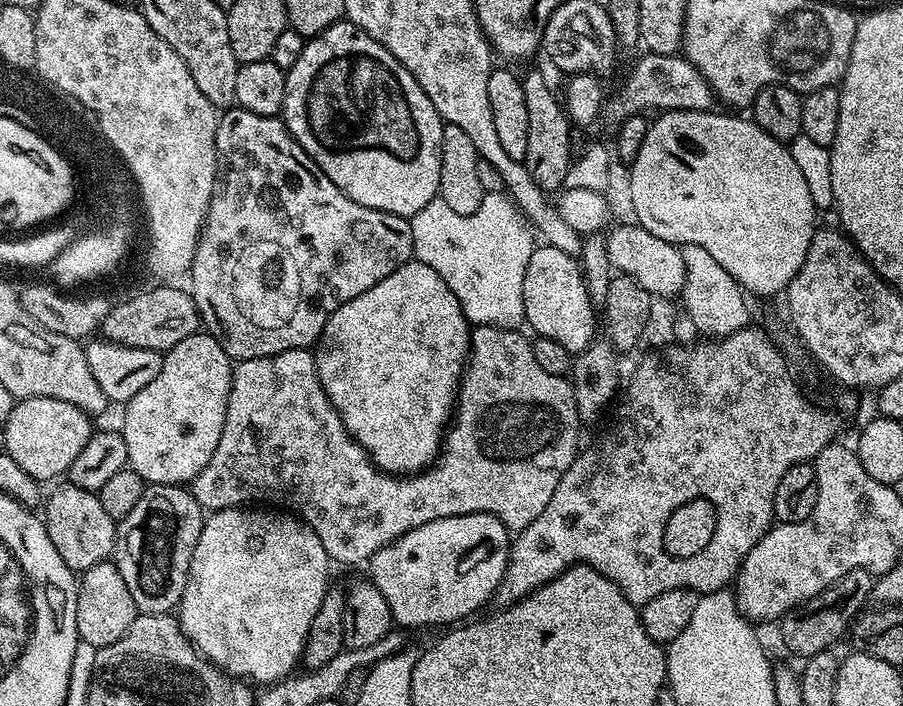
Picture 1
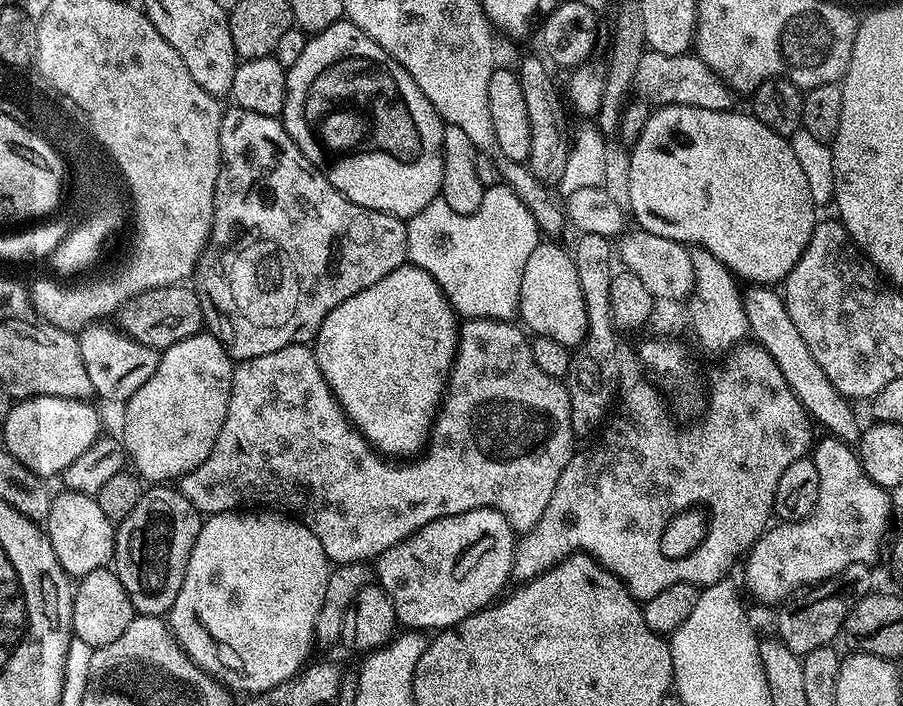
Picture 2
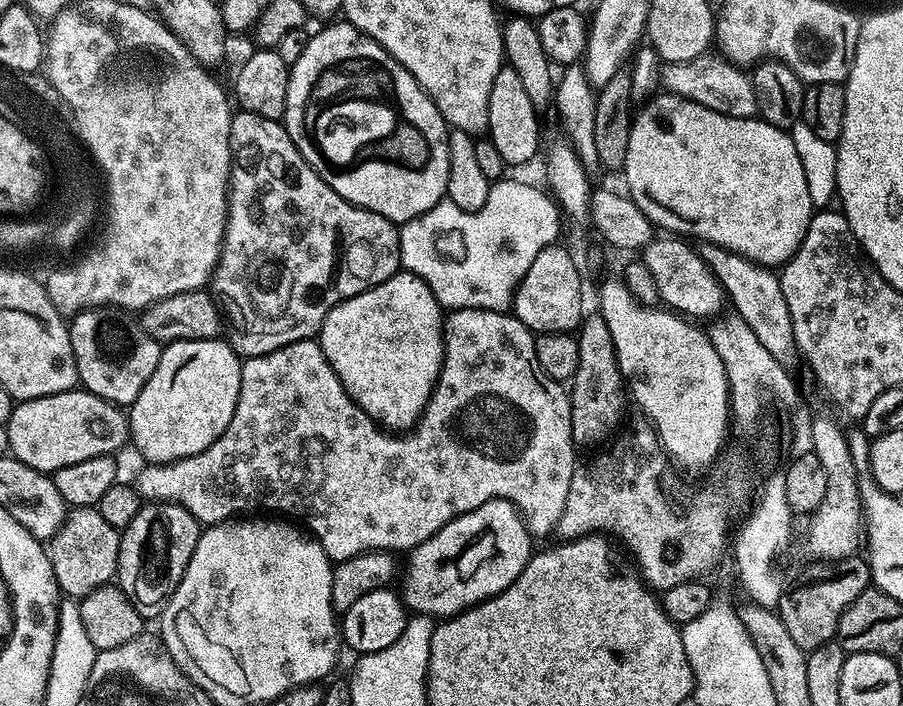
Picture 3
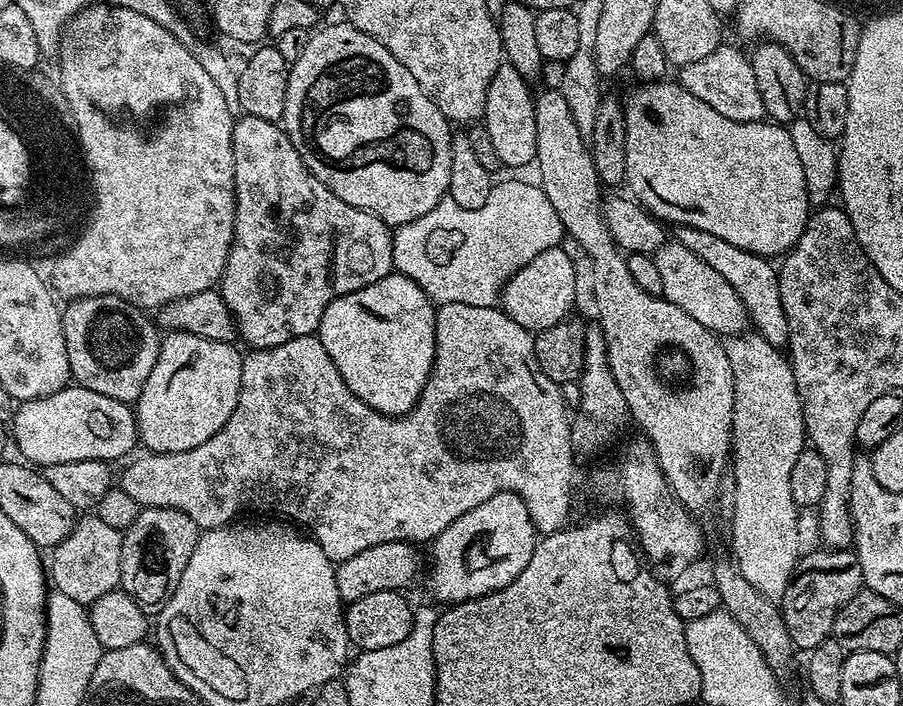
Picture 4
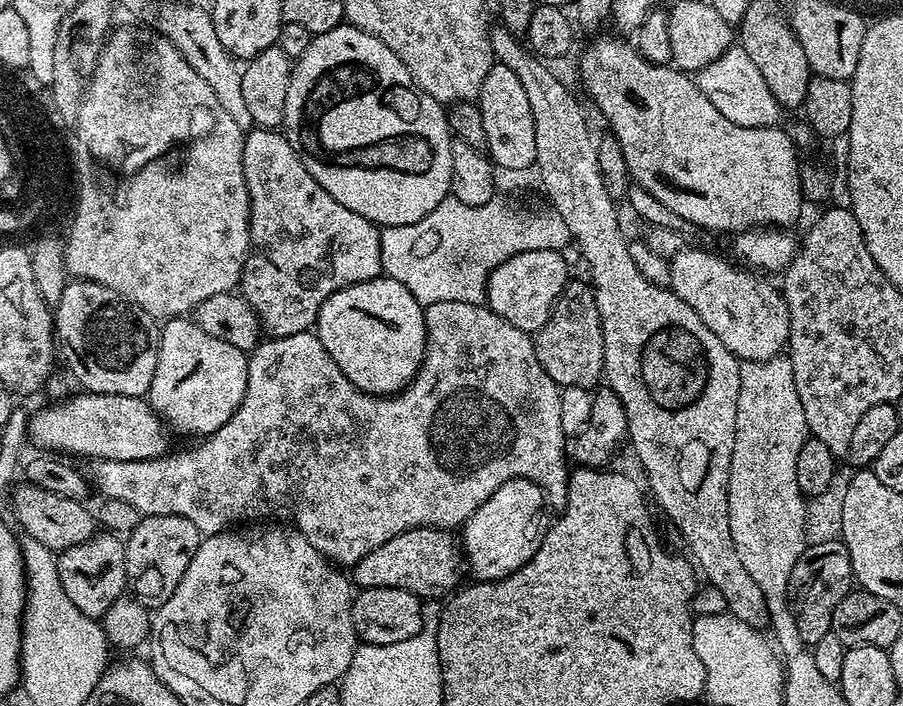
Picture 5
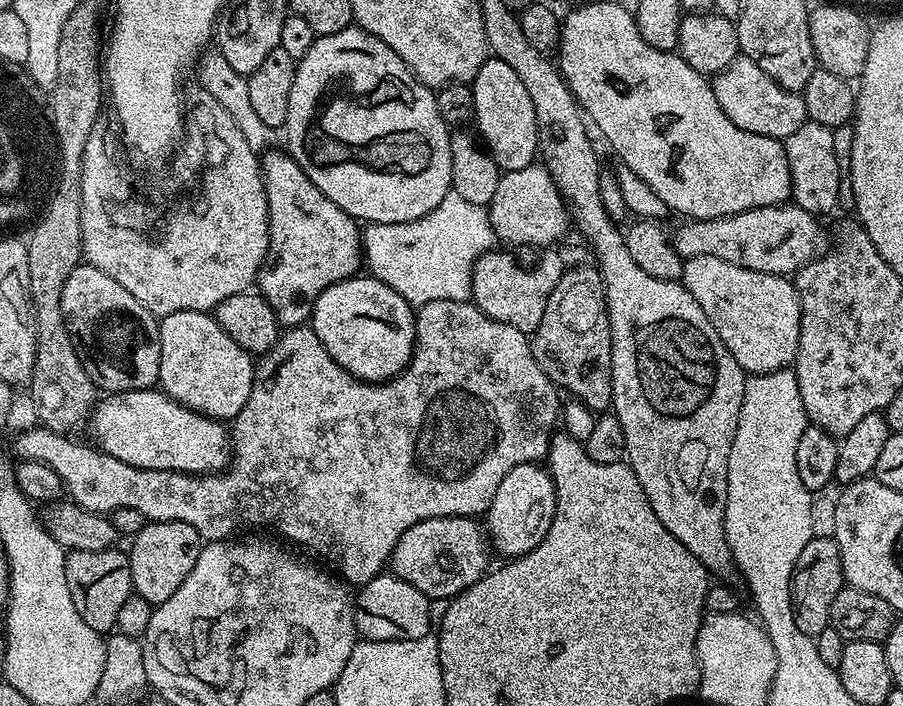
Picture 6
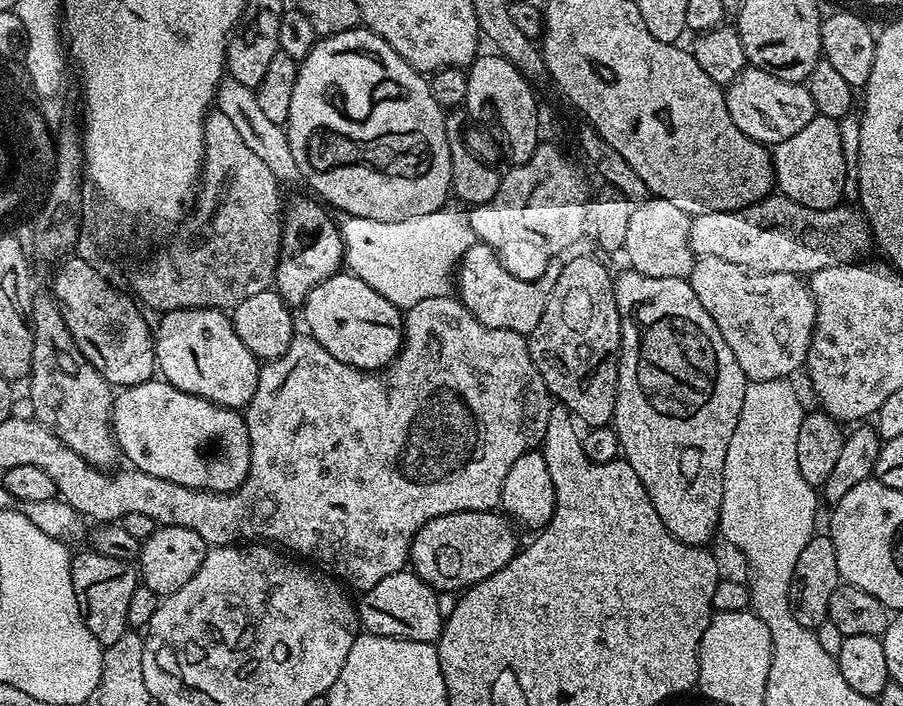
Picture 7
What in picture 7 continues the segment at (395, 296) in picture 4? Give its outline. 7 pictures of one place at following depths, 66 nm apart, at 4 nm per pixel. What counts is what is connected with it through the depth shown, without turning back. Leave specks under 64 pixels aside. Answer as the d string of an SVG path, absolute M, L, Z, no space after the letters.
M347 270L326 278L310 290L302 305L307 335L330 350L338 362L374 372L384 368L400 352L404 344L404 317L394 302L386 302L374 286L366 286L362 278Z

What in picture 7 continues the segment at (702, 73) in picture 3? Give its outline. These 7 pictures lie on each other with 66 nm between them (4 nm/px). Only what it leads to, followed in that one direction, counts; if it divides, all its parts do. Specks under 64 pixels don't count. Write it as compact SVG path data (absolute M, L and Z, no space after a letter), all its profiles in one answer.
M745 67L725 89L727 110L742 134L768 148L784 142L804 129L817 116L816 103L807 85L775 78L761 68Z

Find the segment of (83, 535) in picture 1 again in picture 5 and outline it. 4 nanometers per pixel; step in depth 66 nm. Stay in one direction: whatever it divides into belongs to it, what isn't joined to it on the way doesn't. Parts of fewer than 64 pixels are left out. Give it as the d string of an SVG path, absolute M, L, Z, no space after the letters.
M97 534L78 546L70 546L56 557L58 575L69 605L75 611L77 608L82 615L89 616L92 619L89 621L99 621L108 607L125 595L128 588L125 547L125 541L119 535Z

